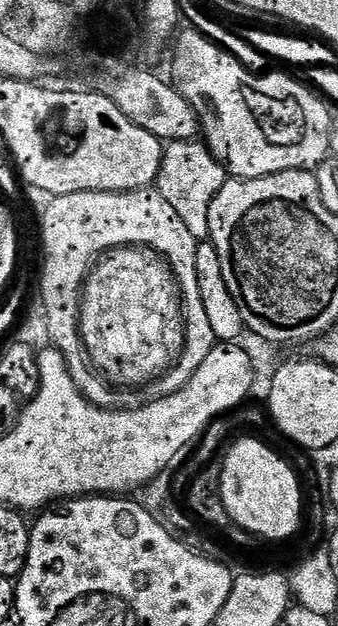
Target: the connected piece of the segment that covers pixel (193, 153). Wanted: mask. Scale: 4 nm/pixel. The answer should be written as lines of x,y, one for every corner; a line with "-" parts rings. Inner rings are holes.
173,140
165,145
156,190
186,222
191,236
198,242
204,242
210,238
209,210
218,190
222,188
227,179
227,169
209,151
206,144
198,140

